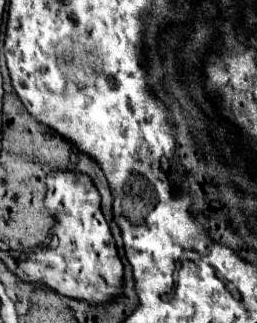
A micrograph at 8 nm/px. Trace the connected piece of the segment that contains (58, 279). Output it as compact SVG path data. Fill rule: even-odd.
M51 170L45 182L47 196L51 196L51 212L59 218L51 234L59 240L65 238L65 248L63 254L51 254L51 262L47 262L49 276L39 278L39 282L63 296L85 300L89 304L103 304L111 300L123 286L123 264L111 236L111 228L101 212L101 198L95 190L95 182L91 182L87 174L75 174L71 170ZM51 270L55 270L55 276L51 276Z

